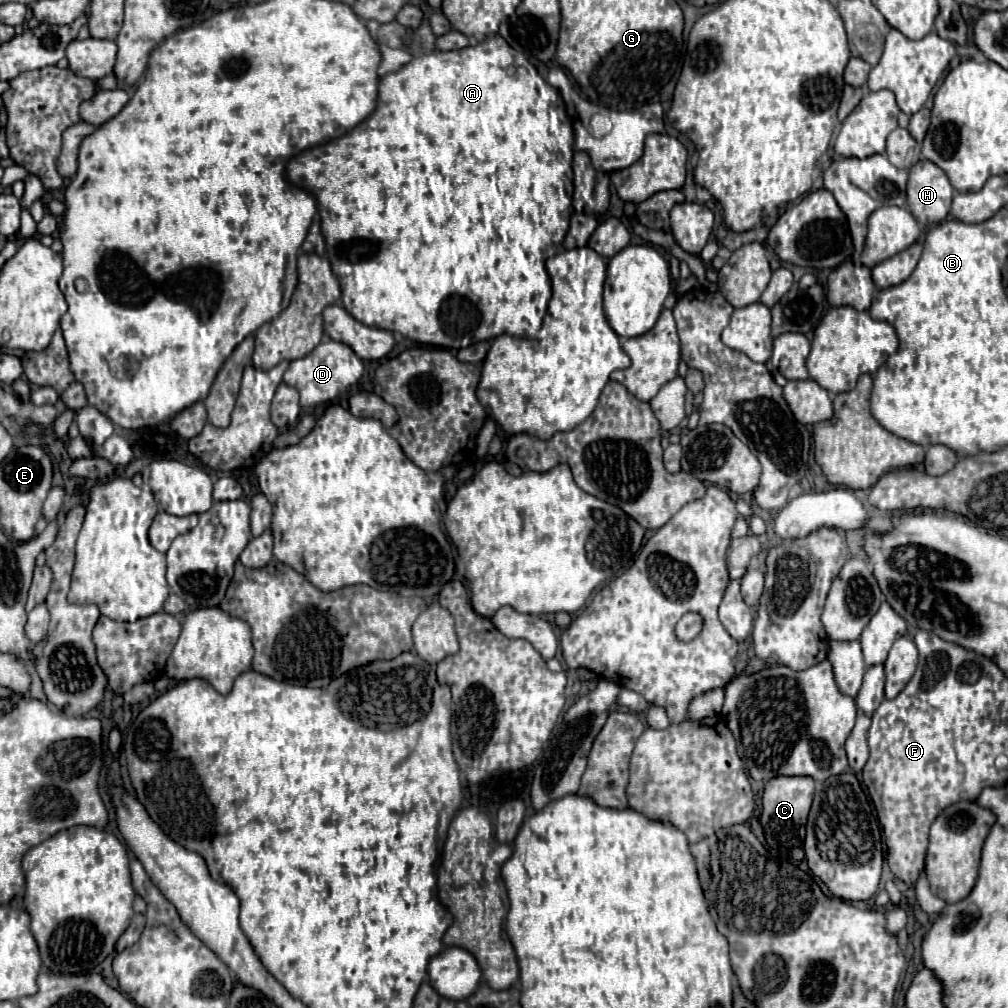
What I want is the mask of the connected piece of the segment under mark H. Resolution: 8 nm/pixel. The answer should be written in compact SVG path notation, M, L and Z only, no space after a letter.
M919 160L909 170L907 208L923 226L939 224L947 218L953 200L953 186L947 174L929 160Z

